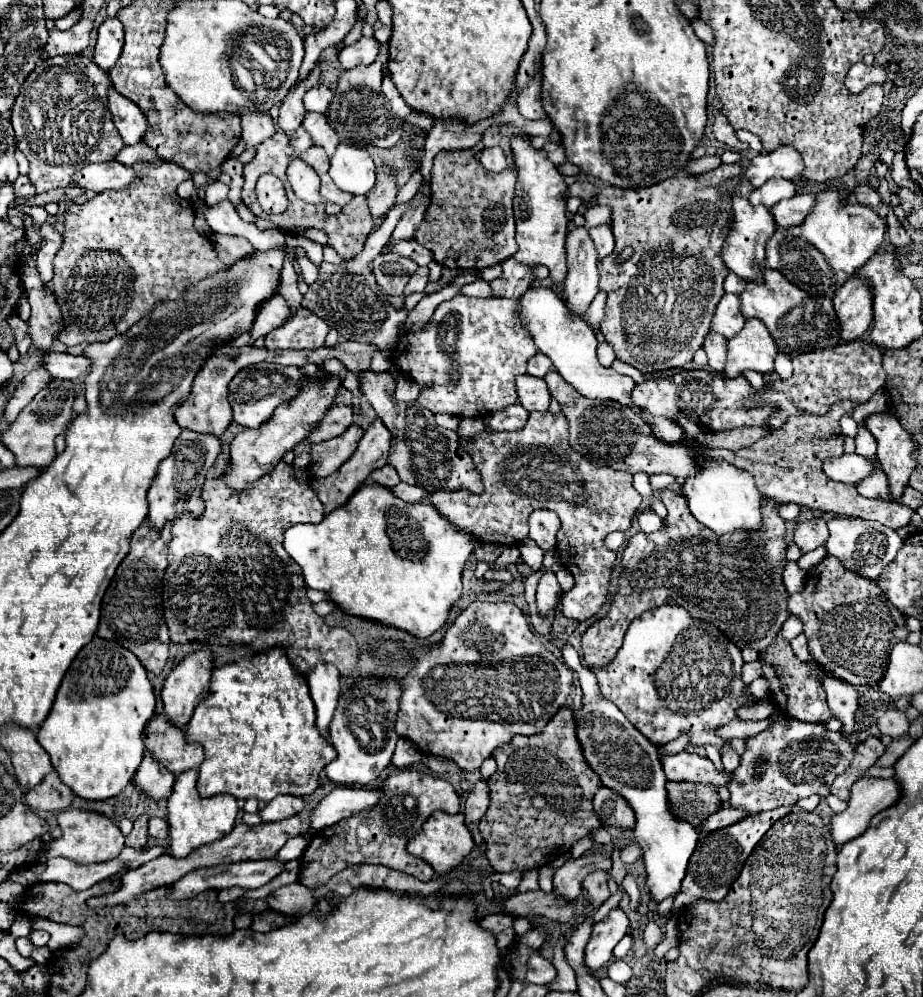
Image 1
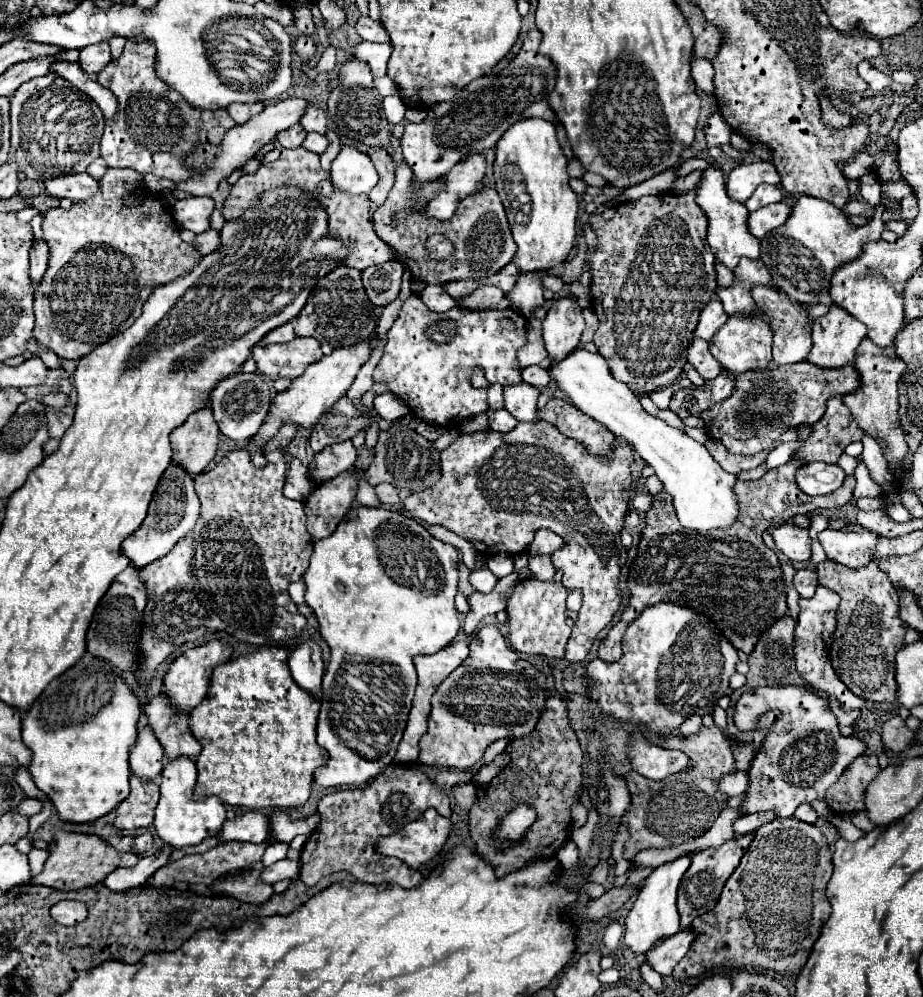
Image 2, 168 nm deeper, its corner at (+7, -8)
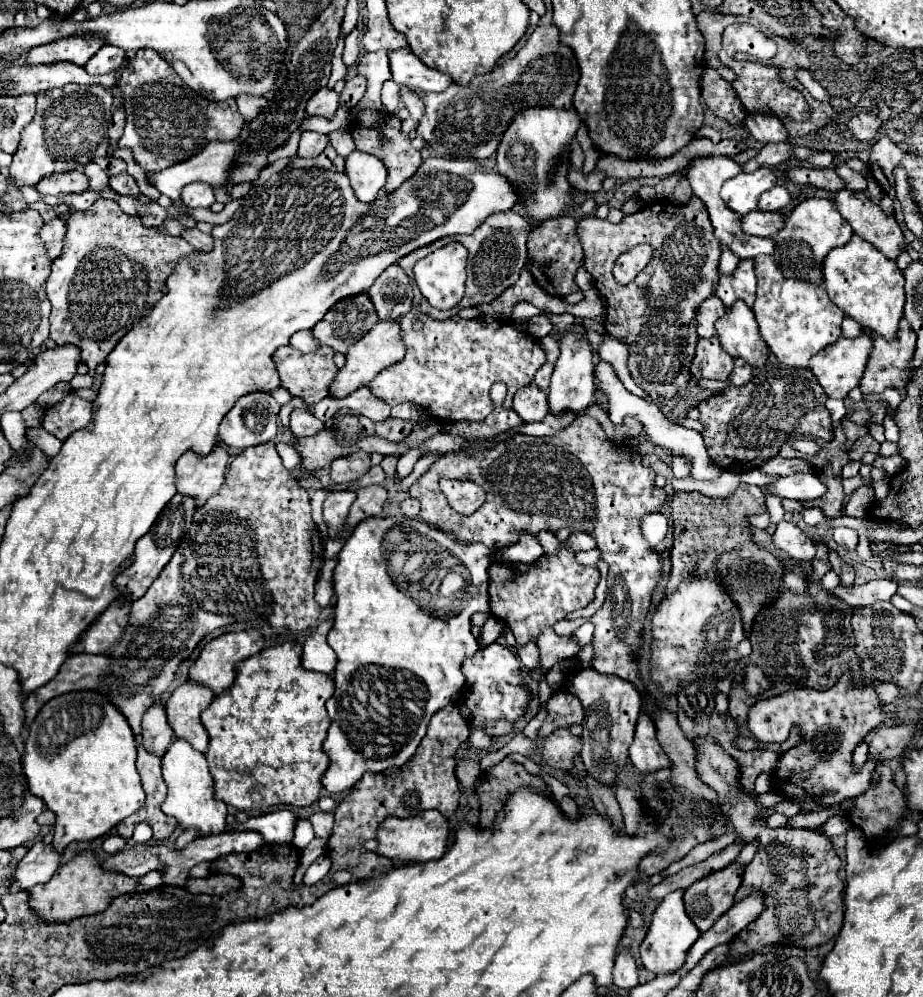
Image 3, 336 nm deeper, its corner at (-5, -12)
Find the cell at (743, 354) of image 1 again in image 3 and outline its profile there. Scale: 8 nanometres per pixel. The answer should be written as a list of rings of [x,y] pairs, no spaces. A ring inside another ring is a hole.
[[[743,301],[727,309],[727,315],[715,323],[715,329],[723,351],[733,359],[741,357],[755,369],[761,369],[761,365],[769,361],[769,347],[759,333],[755,313]]]

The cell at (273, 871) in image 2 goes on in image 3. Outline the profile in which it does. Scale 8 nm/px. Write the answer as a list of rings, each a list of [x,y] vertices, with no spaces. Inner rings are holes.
[[[321,855],[317,861],[311,863],[311,867],[305,871],[305,885],[315,885],[317,881],[321,881],[331,869],[331,859],[327,855]]]

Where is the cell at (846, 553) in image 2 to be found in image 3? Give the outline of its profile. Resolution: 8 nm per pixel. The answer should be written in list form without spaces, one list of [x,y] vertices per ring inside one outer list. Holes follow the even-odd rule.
[[[847,527],[835,529],[835,531],[833,531],[833,539],[835,539],[835,543],[837,543],[841,549],[845,549],[845,551],[855,551],[855,547],[857,547],[857,543],[859,543],[857,533],[855,533],[853,529],[847,529]]]

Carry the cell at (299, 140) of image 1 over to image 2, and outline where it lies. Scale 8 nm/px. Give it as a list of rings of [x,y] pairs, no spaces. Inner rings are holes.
[[[307,133],[307,139],[303,143],[303,149],[321,155],[327,149],[327,145],[329,145],[329,141],[327,141],[325,135],[321,135],[321,133]]]

